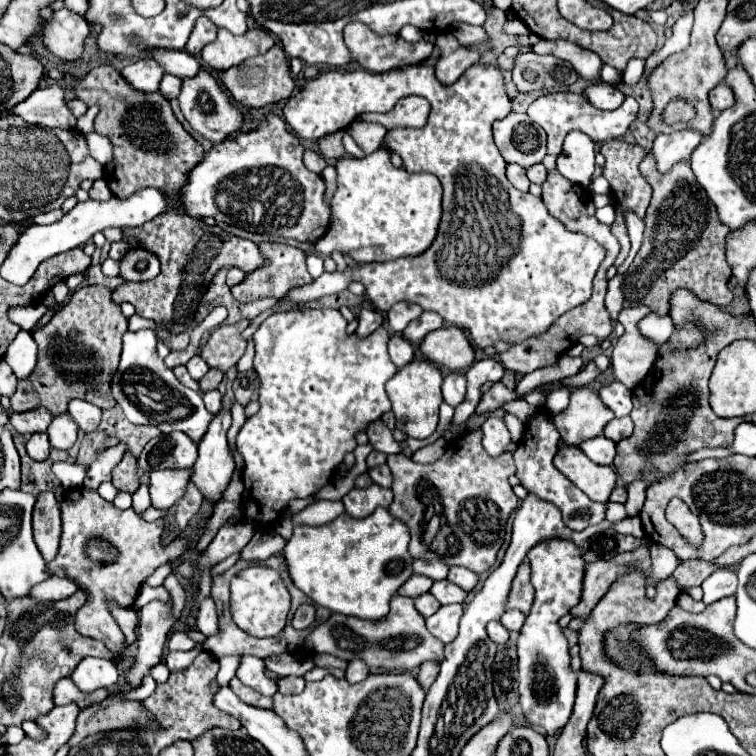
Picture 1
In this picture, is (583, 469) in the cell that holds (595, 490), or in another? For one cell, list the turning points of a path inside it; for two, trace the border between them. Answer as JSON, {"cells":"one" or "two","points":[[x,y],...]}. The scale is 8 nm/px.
{"cells":"one","points":[[591,479]]}

